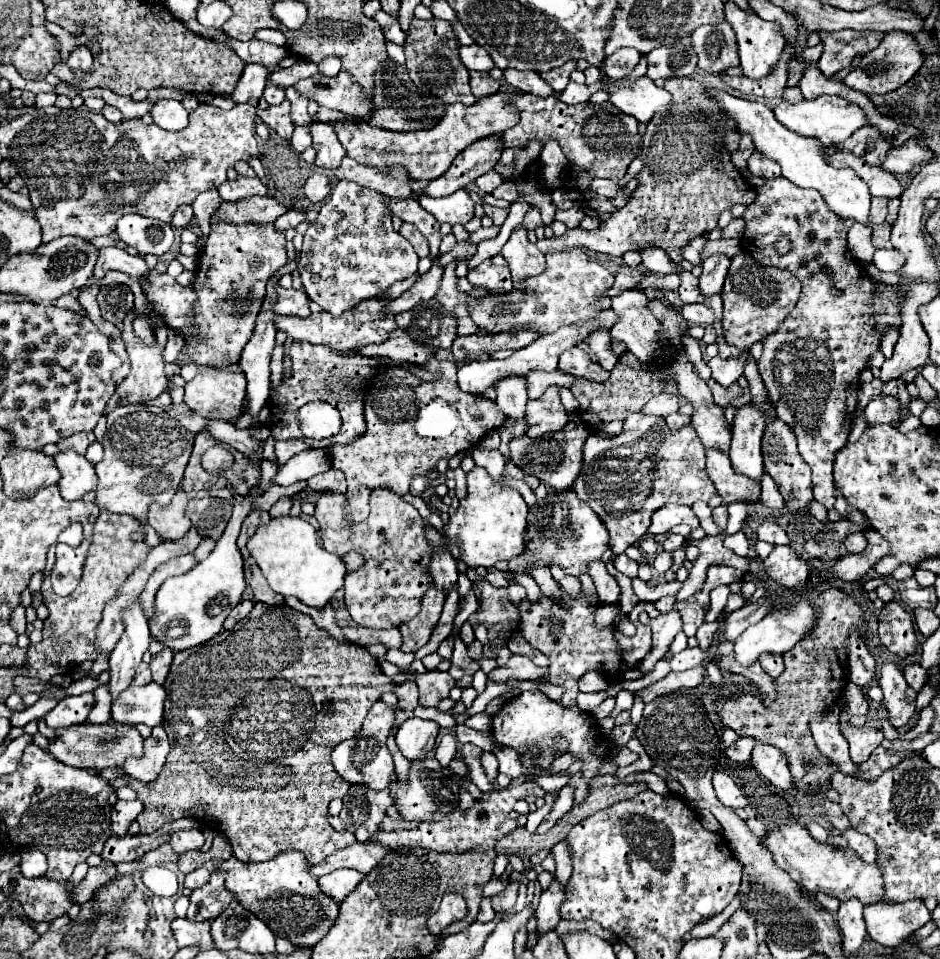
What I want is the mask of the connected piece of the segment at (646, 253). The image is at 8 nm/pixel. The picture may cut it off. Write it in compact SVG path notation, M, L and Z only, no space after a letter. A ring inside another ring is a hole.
M646 245L646 249L642 251L642 265L646 271L656 273L656 275L668 275L668 273L676 271L676 267L670 261L670 257L666 255L666 251L662 251L656 245Z

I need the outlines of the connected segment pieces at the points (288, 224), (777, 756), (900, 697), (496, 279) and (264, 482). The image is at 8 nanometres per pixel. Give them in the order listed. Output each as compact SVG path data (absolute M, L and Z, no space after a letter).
M292 209L292 211L288 211L288 213L284 213L276 223L274 223L274 227L278 229L278 231L288 231L288 229L296 229L302 221L306 219L306 215L304 215L304 211L300 211L300 209Z
M756 743L754 751L752 751L750 765L762 777L766 777L772 785L776 785L780 789L790 789L792 787L788 761L786 761L786 757L782 755L780 749L776 749L772 745L766 745L766 743Z
M884 663L878 671L878 685L884 691L884 705L888 711L888 721L894 729L900 729L916 713L916 705L906 701L906 679L898 665Z
M502 255L490 257L482 265L478 265L474 271L470 271L468 281L474 287L484 287L492 295L512 291L510 269L508 269L508 263Z
M271 461L261 462L261 479L259 486L262 487L263 491L266 492L274 483L272 479L276 475L278 466L274 465Z

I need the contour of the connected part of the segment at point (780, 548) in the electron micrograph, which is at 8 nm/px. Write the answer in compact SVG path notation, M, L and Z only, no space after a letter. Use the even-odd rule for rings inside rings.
M776 545L774 551L764 559L764 569L772 581L786 589L800 589L810 575L806 559L792 547L784 545Z

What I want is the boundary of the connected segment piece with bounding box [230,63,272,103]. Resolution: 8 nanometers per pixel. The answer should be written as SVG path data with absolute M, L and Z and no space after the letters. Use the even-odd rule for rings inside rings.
M252 63L252 65L246 65L238 85L236 85L236 91L230 95L236 103L246 103L248 99L258 99L262 97L262 91L266 87L266 81L268 81L268 75L272 73L272 69L260 65L260 63Z

